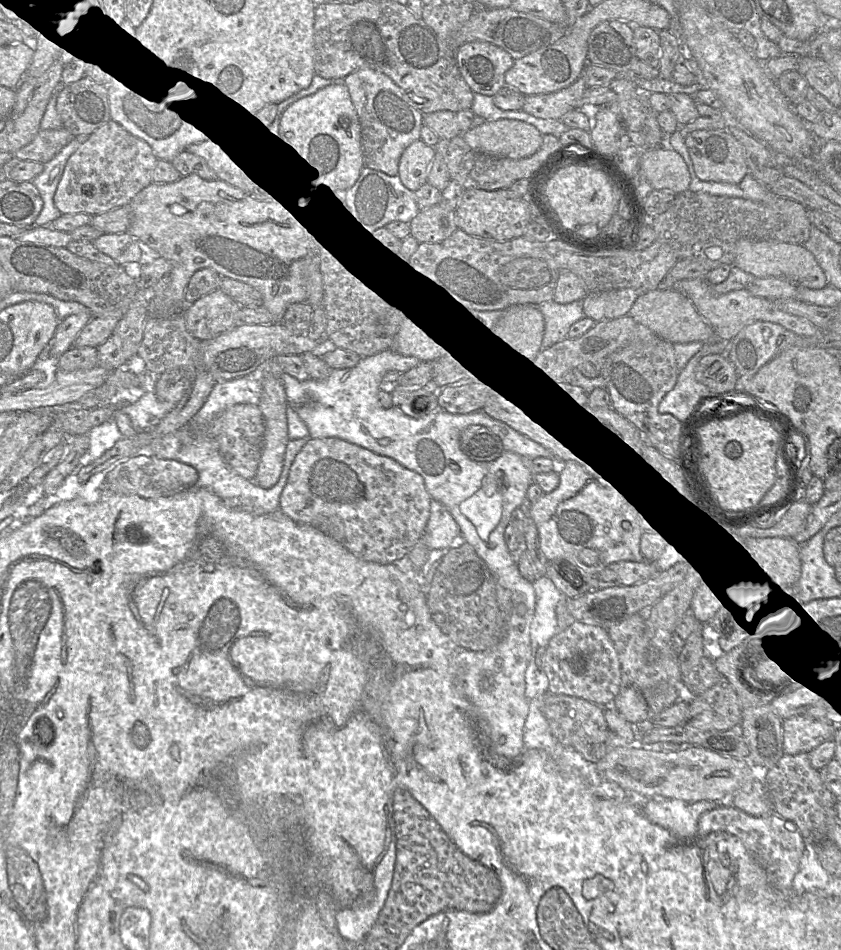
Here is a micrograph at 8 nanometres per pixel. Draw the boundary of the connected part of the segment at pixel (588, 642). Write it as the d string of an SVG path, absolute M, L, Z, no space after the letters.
M575 621L551 638L543 659L549 691L576 696L602 707L613 706L622 681L621 662L608 629Z

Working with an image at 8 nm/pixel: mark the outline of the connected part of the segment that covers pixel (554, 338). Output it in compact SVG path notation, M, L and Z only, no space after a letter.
M551 300L538 304L537 309L542 313L545 323L542 349L566 339L570 327L585 317L582 300L568 304L559 304Z

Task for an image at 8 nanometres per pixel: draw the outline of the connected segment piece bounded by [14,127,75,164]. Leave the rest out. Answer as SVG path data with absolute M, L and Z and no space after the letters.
M64 127L40 130L29 144L14 153L14 157L45 164L74 138L75 136Z

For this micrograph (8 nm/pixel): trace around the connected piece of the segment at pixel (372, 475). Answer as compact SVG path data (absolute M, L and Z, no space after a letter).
M335 437L310 439L296 455L280 496L280 512L294 522L311 526L344 546L357 558L393 564L411 551L423 536L430 516L431 497L424 478L396 460Z

